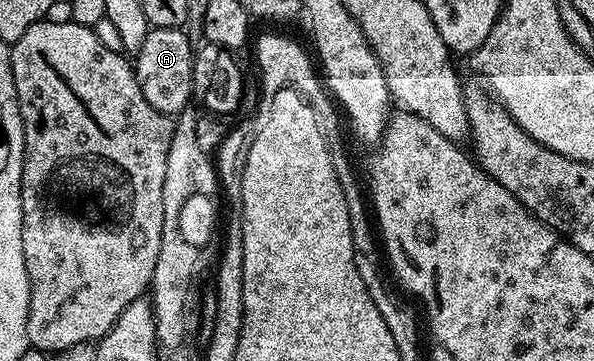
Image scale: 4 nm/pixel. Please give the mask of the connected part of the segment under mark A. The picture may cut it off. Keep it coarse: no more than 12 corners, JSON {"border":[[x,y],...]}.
{"border":[[152,28],[135,54],[142,94],[178,116],[190,104],[193,44]]}

